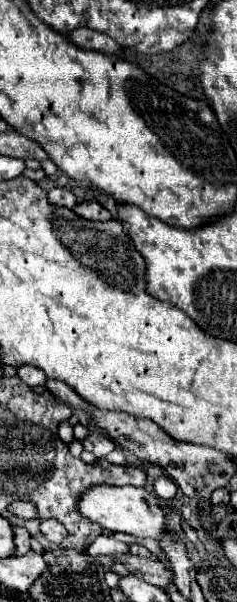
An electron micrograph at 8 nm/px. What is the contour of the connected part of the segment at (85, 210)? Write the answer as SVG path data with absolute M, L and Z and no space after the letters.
M87 201L87 203L75 205L73 213L79 215L81 219L89 219L89 221L109 221L109 219L113 219L111 213L97 201Z

